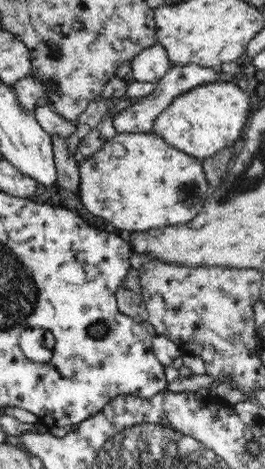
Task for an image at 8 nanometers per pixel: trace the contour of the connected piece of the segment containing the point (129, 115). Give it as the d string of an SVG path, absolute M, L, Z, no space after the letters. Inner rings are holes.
M192 64L192 66L171 66L161 79L161 82L158 82L158 85L155 86L156 89L151 94L148 94L145 98L137 99L137 101L134 101L130 106L122 109L112 117L112 126L118 134L152 133L156 118L168 108L174 98L188 92L188 90L196 88L196 86L201 86L202 84L208 84L210 82L235 82L235 84L239 84L246 88L240 81L232 79L231 76L227 76L225 73L224 75L218 76L214 73L212 68L200 68L195 64Z

